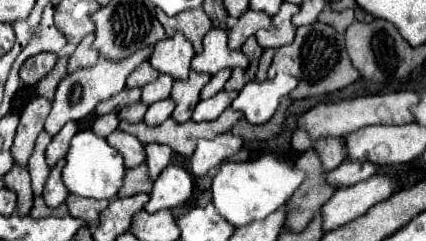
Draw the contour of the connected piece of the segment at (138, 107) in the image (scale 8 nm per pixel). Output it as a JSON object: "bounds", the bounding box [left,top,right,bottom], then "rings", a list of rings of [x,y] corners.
{"bounds":[119,101,147,123],"rings":[[[139,101],[139,103],[135,103],[135,105],[123,107],[123,109],[119,111],[119,119],[127,119],[127,121],[131,121],[131,123],[139,123],[139,121],[143,121],[145,111],[147,111],[147,105]]]}

